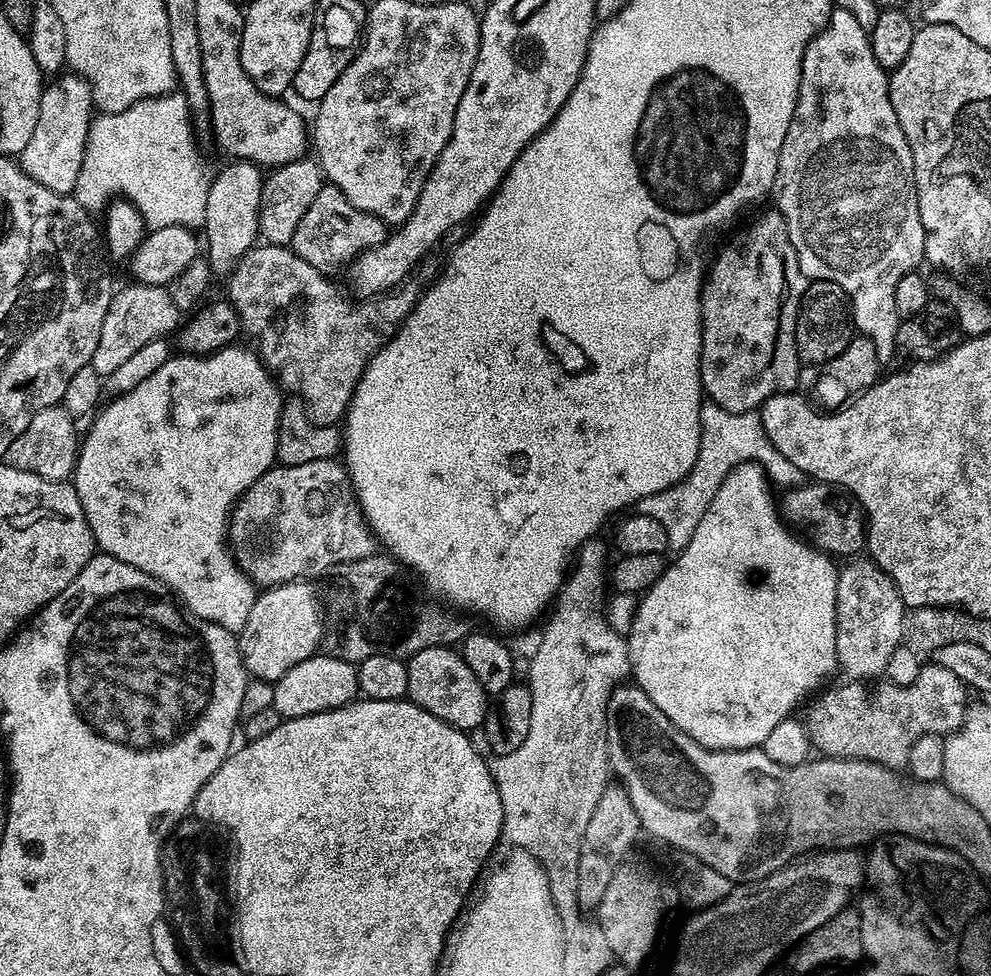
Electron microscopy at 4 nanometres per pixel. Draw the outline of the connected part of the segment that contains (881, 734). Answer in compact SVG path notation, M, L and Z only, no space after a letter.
M928 662L909 684L880 684L869 696L860 685L863 683L848 683L852 684L825 687L807 705L806 727L813 749L821 748L824 751L821 753L832 758L873 760L897 770L908 768L910 746L914 746L922 734L955 733L970 703L970 692L964 681L935 662Z

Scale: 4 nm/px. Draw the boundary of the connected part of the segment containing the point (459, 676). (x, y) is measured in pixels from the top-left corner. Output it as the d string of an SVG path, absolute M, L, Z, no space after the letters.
M441 646L418 650L418 654L408 657L406 663L408 666L407 699L413 704L434 714L434 718L459 728L462 732L471 733L472 728L479 729L483 725L489 697L455 647Z

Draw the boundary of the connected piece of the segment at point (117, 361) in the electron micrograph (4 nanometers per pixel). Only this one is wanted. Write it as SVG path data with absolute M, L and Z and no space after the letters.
M135 282L129 285L113 295L110 310L106 310L106 322L102 322L102 334L98 334L98 350L94 350L91 366L98 370L101 378L114 374L114 370L118 370L118 366L127 362L140 347L146 346L146 342L175 333L182 320L182 313L174 306L167 287Z

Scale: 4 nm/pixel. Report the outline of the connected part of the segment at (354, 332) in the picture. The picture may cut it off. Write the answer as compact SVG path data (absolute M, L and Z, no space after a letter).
M260 242L240 259L233 272L228 273L226 298L238 314L241 333L252 339L251 347L275 376L281 389L308 405L313 422L336 426L343 421L370 358L410 315L420 298L422 284L416 278L409 278L395 290L381 292L378 296L353 298L351 295L343 296L328 280L331 279L325 273L314 270L310 262L302 262L291 247Z

